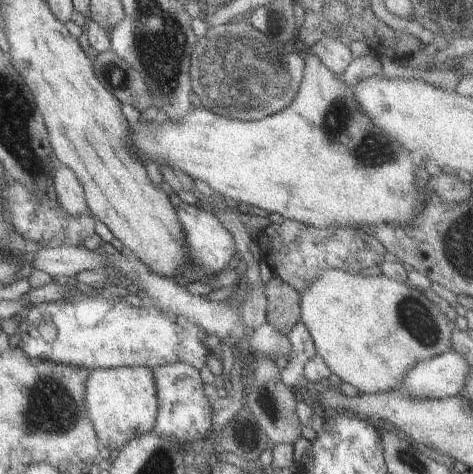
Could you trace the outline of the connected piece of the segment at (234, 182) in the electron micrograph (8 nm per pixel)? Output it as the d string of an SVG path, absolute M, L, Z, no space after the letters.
M307 50L301 51L304 59L304 74L298 89L298 94L294 97L294 100L281 111L267 115L266 117L260 116L259 118L250 117L247 120L241 121L240 119L233 119L232 117L220 116L215 112L212 112L209 108L196 107L194 110L190 110L188 114L184 114L180 120L168 120L166 117L160 117L156 120L144 121L141 118L138 126L128 125L128 132L130 132L130 148L134 150L134 156L140 160L140 162L156 162L158 165L164 164L168 168L172 168L173 171L184 172L184 174L194 178L194 180L200 180L204 184L208 184L216 194L224 196L225 198L232 198L239 203L246 203L251 206L258 206L266 212L278 212L286 220L295 220L306 224L306 226L313 226L318 228L357 228L360 226L378 226L379 224L394 224L394 226L400 226L400 224L410 224L414 216L418 216L424 208L426 208L427 201L420 196L420 190L418 190L418 183L420 178L415 174L415 169L421 164L412 159L412 154L406 151L406 148L398 146L396 140L384 140L384 136L376 136L380 130L374 127L374 124L370 123L368 116L362 114L362 110L358 108L356 100L354 100L354 94L352 94L352 88L346 82L339 79L339 75L328 70L321 62L308 54Z

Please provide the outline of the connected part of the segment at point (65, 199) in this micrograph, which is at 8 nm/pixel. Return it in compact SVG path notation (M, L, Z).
M60 164L53 172L53 177L56 200L64 212L70 216L86 216L89 210L84 189L72 169Z

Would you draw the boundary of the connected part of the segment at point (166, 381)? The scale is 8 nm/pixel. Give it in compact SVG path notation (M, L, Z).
M173 362L153 368L152 376L158 396L158 412L153 431L158 436L181 442L184 448L194 440L208 439L212 430L212 403L204 394L201 372L185 362Z

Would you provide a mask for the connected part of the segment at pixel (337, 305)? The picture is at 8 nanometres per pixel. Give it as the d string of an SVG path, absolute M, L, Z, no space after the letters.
M338 269L325 270L300 293L299 322L308 328L318 356L332 374L338 376L341 382L352 384L358 393L364 394L396 391L402 376L414 368L414 362L418 364L450 350L454 329L445 313L440 312L421 289L392 280L382 273L379 276L367 276Z

